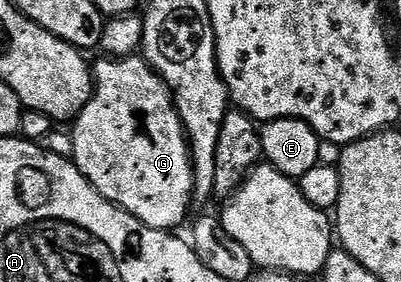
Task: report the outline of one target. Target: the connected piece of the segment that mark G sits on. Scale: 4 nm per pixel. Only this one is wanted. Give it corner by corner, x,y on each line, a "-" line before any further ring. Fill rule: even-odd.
141,56
116,57
113,59
102,59
99,65
95,64
92,69
94,75
94,94
92,99
84,107
84,111
73,122
74,128
74,153
72,160
78,169
90,180
92,187
104,195
113,205
119,205
124,211
128,211
140,223
144,223
153,229
164,229
167,231
177,230
177,225
186,217
186,212
192,206
194,195
194,164
190,161
190,147
186,139
186,132
182,126
182,120
177,109
174,108
174,96
170,93
170,88
162,82
157,71
148,64

